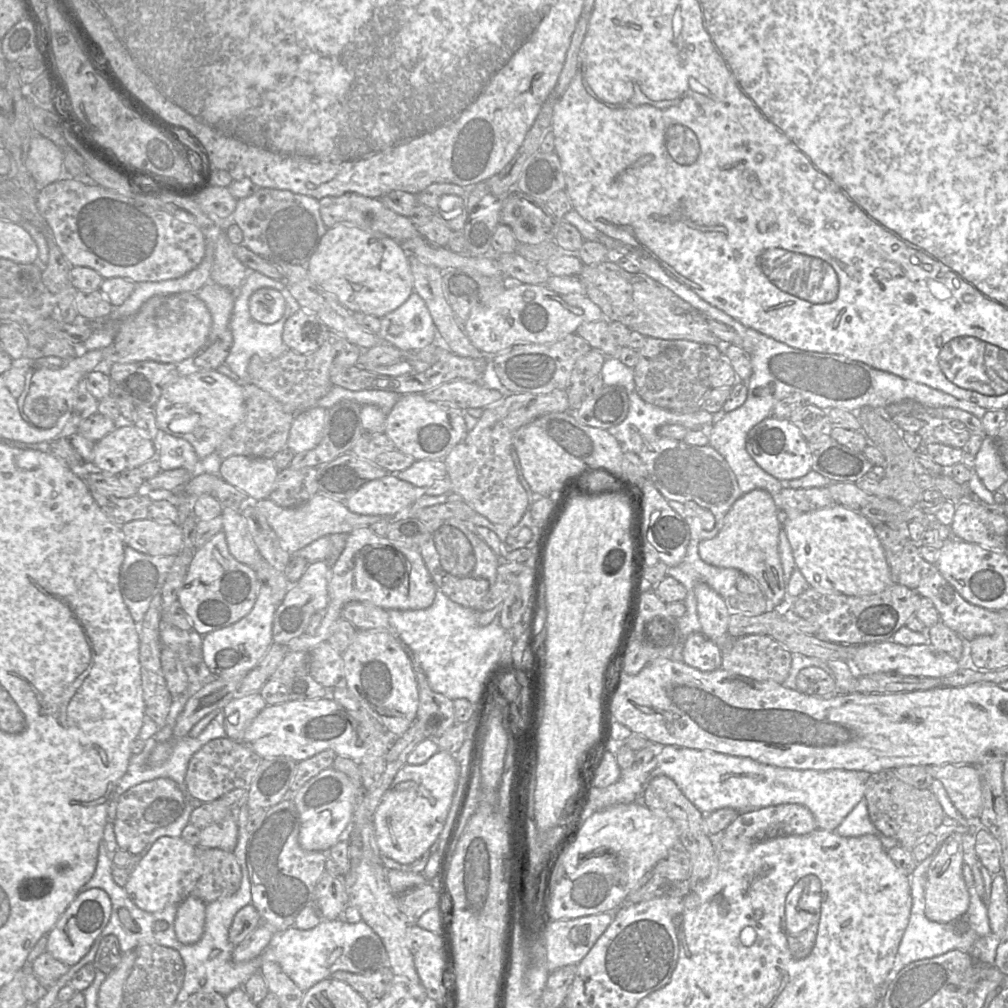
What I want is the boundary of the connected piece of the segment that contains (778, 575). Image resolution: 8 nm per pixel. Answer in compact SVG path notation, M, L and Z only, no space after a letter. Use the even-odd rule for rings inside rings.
M755 489L735 501L724 517L718 534L700 542L698 553L707 564L734 568L753 578L767 601L767 611L772 611L782 602L787 589L779 554L779 534L782 529L780 510L771 494L763 489Z

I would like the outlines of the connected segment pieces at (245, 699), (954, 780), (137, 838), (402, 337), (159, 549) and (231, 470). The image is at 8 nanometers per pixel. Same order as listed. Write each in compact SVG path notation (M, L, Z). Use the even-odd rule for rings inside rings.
M259 692L232 699L222 711L226 737L242 742L247 727L266 706Z
M928 765L927 772L939 780L956 809L968 820L977 820L982 810L982 790L976 766Z
M159 777L137 784L120 797L114 821L114 834L118 847L131 855L141 854L149 842L150 834L175 822L185 811L189 802L176 782Z
M413 292L401 306L384 315L380 320L381 328L377 334L401 351L419 350L433 342L440 341L429 310L416 292Z
M138 519L121 526L124 545L152 556L176 556L183 547L183 530L179 524Z
M235 455L223 459L218 475L257 501L269 498L278 473L272 458Z

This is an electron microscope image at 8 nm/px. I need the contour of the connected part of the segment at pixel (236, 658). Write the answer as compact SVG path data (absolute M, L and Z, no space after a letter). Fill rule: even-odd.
M259 555L254 566L259 581L259 591L252 610L242 619L224 628L210 632L202 637L203 661L219 678L245 676L263 658L273 644L272 626L276 613L276 602L273 599L271 574L274 566Z

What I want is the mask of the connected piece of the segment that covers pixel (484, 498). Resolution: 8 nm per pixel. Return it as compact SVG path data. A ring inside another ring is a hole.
M553 390L548 394L507 393L504 398L483 408L483 413L475 427L466 433L466 436L442 459L447 469L447 477L451 481L452 492L462 496L474 511L495 524L506 527L516 526L528 507L528 495L521 485L517 470L511 457L513 437L524 425L534 419L549 413L569 411L568 396L565 390Z

